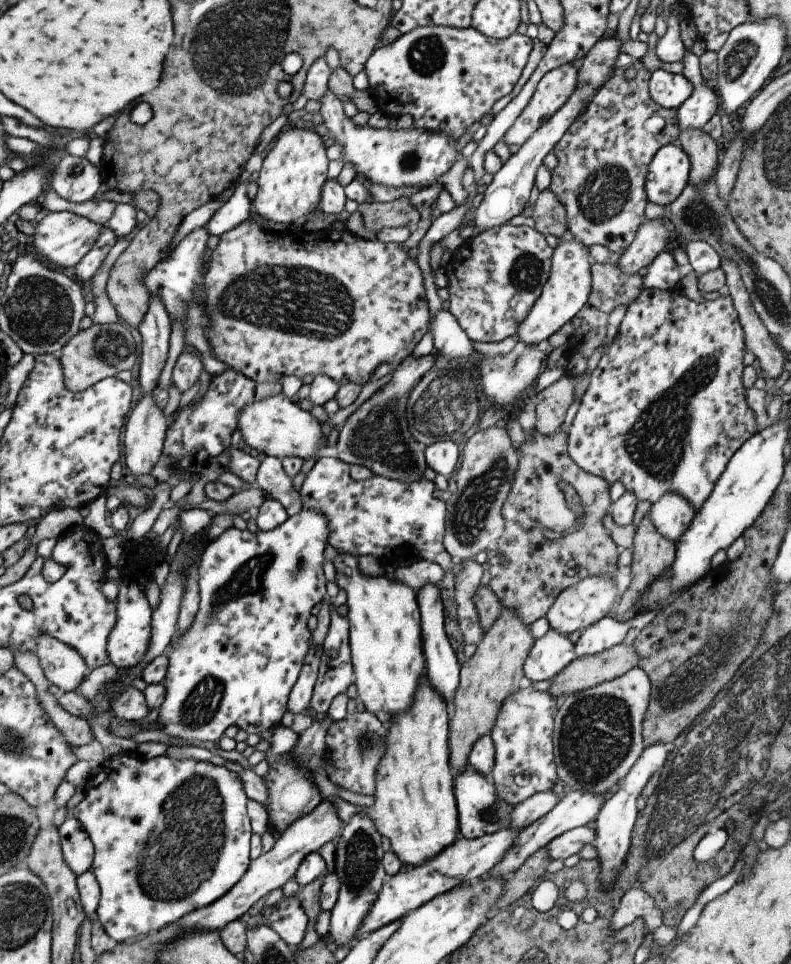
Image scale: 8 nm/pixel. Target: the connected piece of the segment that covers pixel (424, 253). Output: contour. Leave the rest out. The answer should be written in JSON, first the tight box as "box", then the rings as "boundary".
{"box":[415,191,480,320],"boundary":[[[480,191],[467,192],[467,202],[455,205],[453,210],[449,210],[449,212],[440,214],[439,217],[435,218],[416,246],[417,256],[415,256],[415,264],[417,264],[417,268],[421,272],[421,278],[423,278],[423,290],[425,290],[427,298],[428,320],[431,320],[441,310],[441,300],[439,300],[435,292],[437,287],[433,283],[433,270],[429,266],[431,244],[440,242],[443,236],[459,228],[465,213],[475,203],[479,194]]]}

